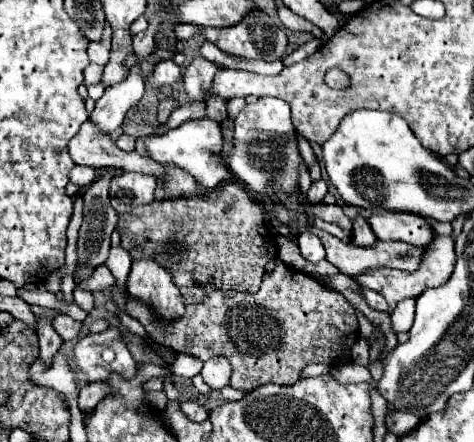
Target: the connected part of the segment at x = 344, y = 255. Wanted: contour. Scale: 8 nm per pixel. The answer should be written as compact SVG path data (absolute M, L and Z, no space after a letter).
M313 224L305 226L303 230L307 232L315 232L321 240L323 240L323 246L325 246L325 252L327 252L327 260L337 266L343 274L347 276L359 276L363 274L365 270L369 268L379 268L379 266L389 266L389 268L397 268L397 270L405 270L405 272L413 272L419 262L421 262L421 256L425 252L425 248L415 248L411 244L405 244L405 242L385 242L385 240L377 240L375 246L371 248L359 248L359 246L353 246L351 242L343 242L323 230L317 230Z

